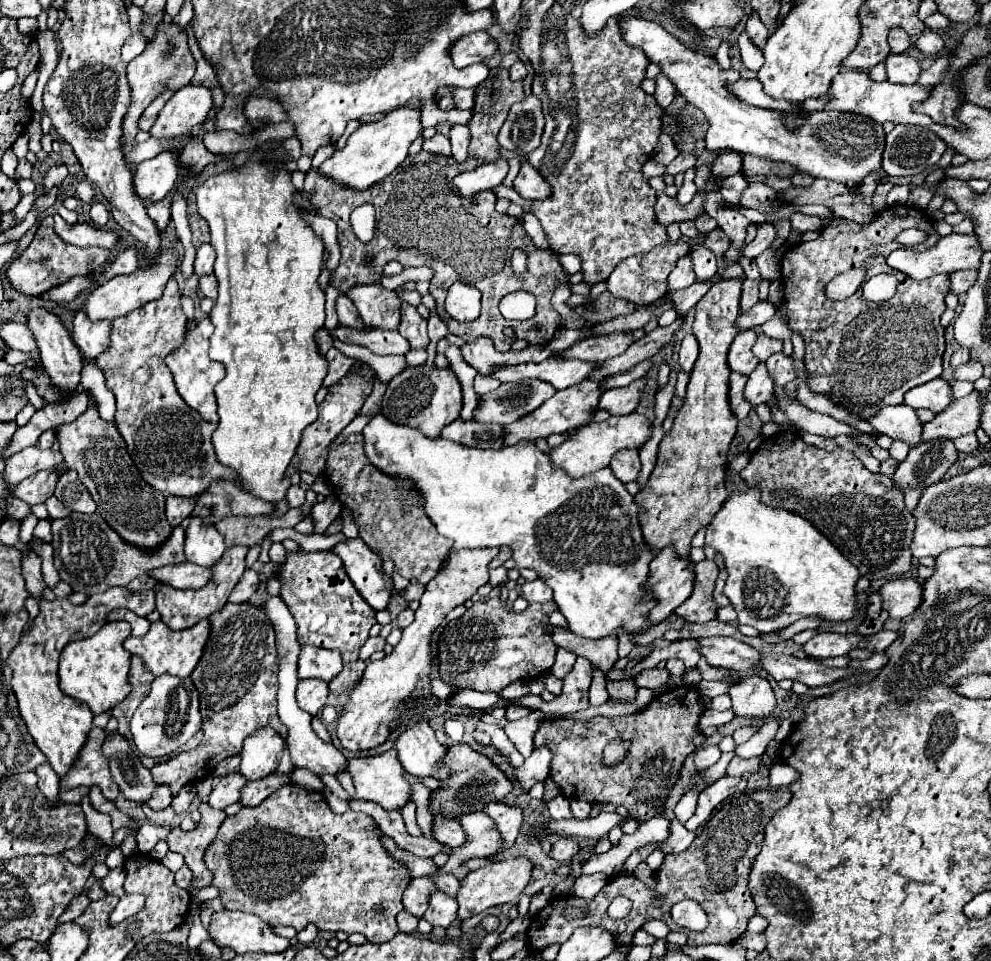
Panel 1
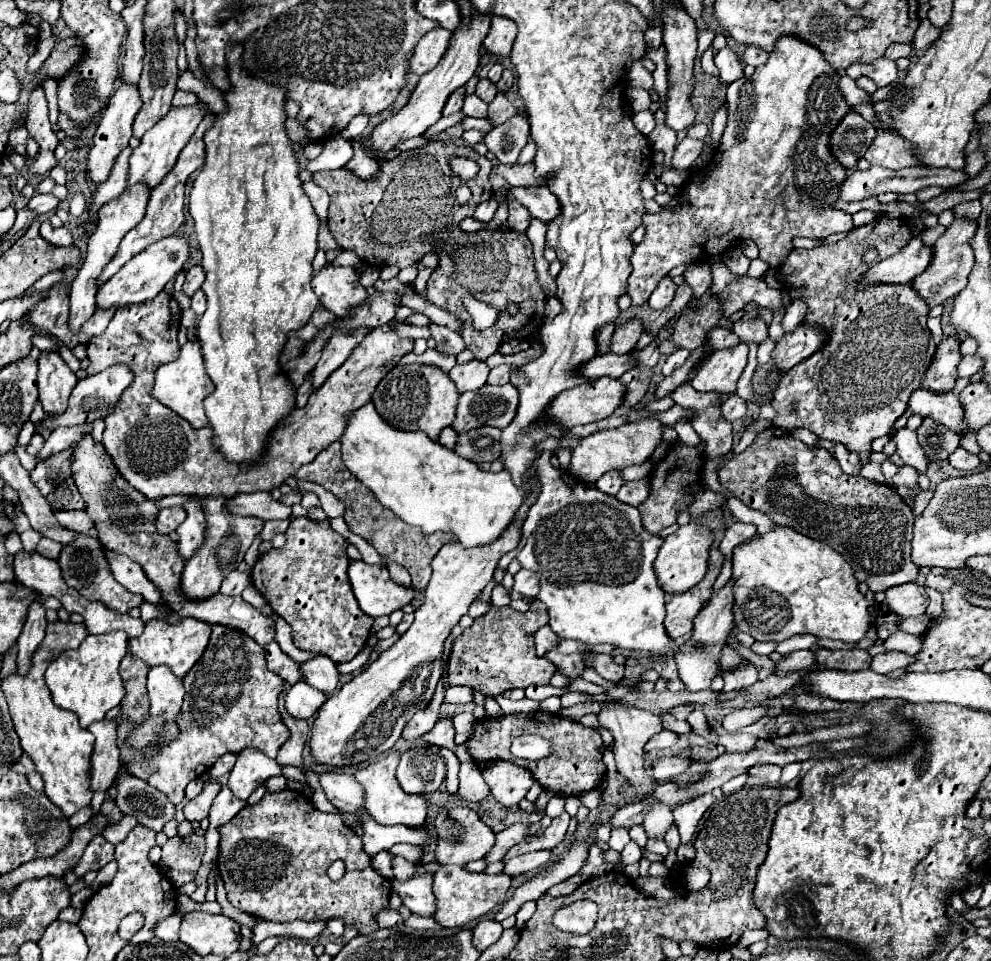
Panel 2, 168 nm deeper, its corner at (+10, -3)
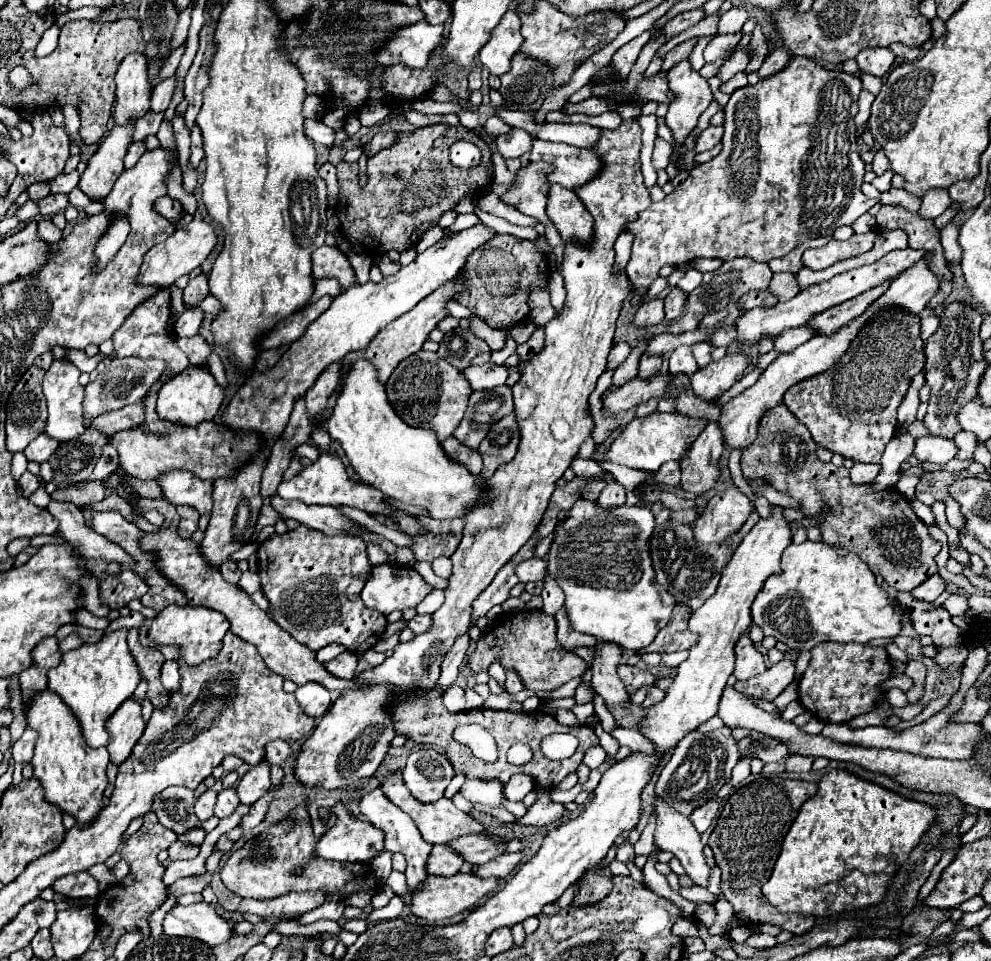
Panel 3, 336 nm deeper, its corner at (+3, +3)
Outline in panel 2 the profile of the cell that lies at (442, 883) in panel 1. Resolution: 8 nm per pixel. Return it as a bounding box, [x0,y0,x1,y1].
[393,856,421,882]

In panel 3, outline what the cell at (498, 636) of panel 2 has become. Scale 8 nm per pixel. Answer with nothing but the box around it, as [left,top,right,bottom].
[470,610,588,692]

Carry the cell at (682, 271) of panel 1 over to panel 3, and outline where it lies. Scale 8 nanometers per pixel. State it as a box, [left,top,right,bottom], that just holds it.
[664,288,686,322]

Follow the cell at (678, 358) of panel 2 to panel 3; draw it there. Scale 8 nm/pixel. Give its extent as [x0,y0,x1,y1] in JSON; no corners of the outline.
[670,346,698,376]

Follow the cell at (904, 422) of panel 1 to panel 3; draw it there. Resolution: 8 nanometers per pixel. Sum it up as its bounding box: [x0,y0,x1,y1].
[914,436,958,464]

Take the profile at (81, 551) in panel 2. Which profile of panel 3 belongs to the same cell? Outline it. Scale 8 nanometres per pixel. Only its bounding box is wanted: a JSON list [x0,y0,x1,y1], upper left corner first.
[100,570,148,610]

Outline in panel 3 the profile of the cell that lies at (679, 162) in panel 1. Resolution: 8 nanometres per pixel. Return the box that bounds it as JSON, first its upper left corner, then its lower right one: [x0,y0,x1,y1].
[696,126,724,152]

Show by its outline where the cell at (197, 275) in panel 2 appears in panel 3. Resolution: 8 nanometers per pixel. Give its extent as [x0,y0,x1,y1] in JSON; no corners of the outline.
[182,274,210,308]

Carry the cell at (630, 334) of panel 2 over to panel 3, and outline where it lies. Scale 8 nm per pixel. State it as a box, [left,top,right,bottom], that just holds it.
[634,298,664,328]

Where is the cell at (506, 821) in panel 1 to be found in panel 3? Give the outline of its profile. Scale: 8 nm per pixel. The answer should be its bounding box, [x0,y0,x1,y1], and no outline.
[428,844,464,876]

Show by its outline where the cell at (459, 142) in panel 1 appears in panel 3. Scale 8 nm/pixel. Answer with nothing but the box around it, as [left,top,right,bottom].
[486,116,512,136]

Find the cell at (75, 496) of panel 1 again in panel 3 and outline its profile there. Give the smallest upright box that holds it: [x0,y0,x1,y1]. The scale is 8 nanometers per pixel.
[52,482,106,506]

